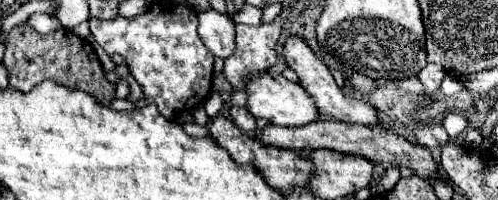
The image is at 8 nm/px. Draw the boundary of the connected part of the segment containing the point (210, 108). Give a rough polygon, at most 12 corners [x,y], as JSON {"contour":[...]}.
{"contour":[[214,94],[204,103],[205,112],[210,118],[216,117],[223,102]]}

